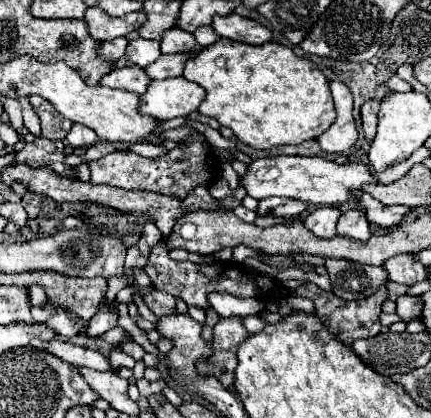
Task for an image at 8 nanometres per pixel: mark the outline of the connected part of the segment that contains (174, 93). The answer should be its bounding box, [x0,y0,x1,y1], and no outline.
[138,77,204,121]

